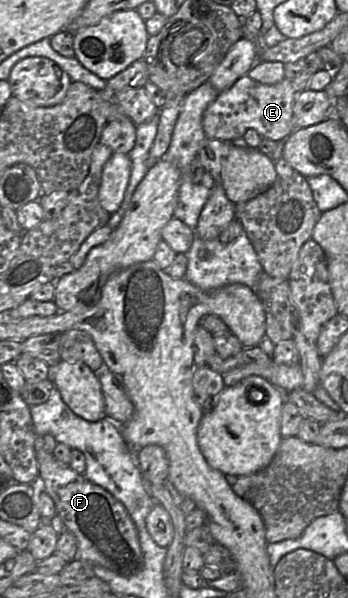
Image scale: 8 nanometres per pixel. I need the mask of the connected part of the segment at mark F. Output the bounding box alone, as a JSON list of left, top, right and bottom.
[35,436,144,576]

